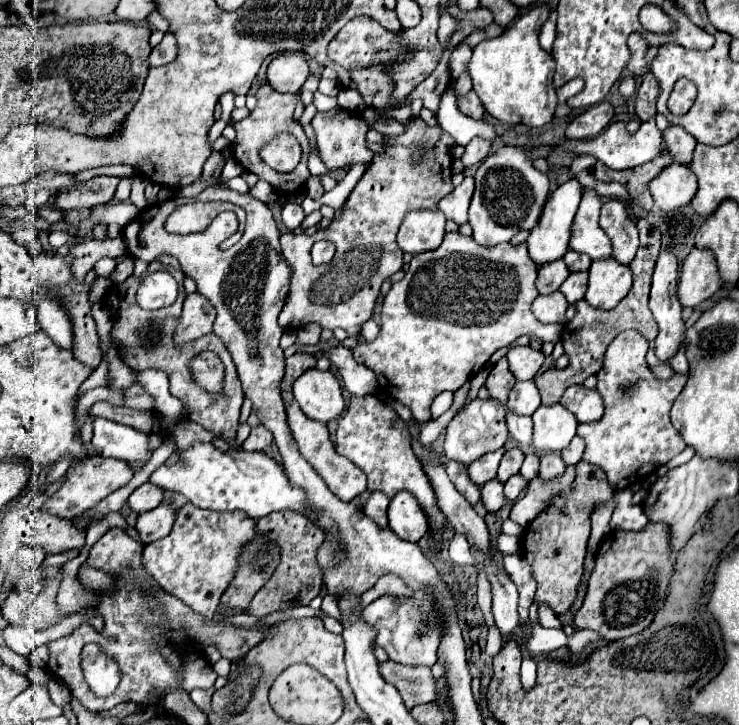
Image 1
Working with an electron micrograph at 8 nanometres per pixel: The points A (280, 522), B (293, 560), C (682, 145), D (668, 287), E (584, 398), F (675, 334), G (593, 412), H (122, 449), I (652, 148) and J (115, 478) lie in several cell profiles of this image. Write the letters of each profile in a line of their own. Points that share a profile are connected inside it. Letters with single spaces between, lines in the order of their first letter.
A B
C
D F
E G
H
I
J

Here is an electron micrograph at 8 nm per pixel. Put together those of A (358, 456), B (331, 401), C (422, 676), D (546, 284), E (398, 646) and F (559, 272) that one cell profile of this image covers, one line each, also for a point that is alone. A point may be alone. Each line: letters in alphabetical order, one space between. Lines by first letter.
A
B
C
D F
E

